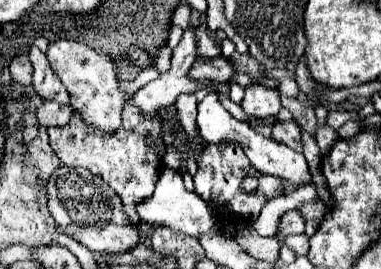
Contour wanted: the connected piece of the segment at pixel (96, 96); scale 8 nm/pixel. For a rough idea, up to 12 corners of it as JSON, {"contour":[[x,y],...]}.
{"contour":[[75,40],[47,58],[69,106],[105,134],[129,102],[111,56]]}

